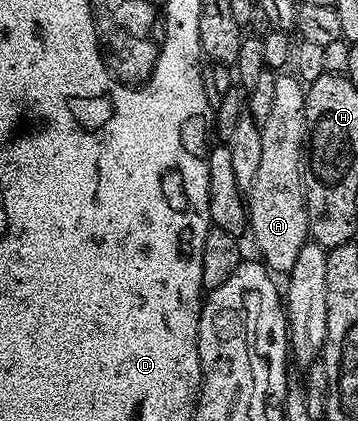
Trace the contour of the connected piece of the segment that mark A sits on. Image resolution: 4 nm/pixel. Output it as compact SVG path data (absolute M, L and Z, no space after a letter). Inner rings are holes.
M281 74L277 76L275 82L275 98L273 100L271 115L267 118L267 122L261 125L261 153L259 154L259 171L255 174L255 182L252 188L247 192L247 207L249 210L249 227L248 231L253 232L253 240L257 243L257 248L261 251L260 259L266 268L274 274L287 274L291 270L291 266L295 266L295 258L299 258L299 250L303 250L303 246L310 239L309 235L309 219L307 218L307 210L305 209L305 190L303 187L303 145L305 138L305 89L306 85L298 80L296 75Z

